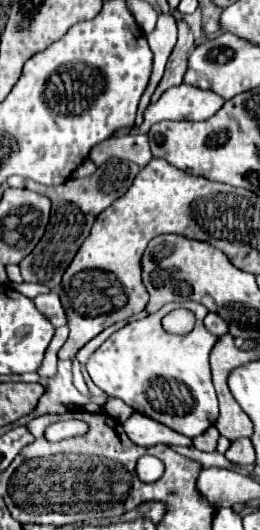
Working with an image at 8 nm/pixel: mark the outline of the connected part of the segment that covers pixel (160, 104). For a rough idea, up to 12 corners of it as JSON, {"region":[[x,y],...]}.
{"region":[[195,85],[169,87],[151,103],[141,126],[147,134],[165,119],[205,121],[225,99]]}

